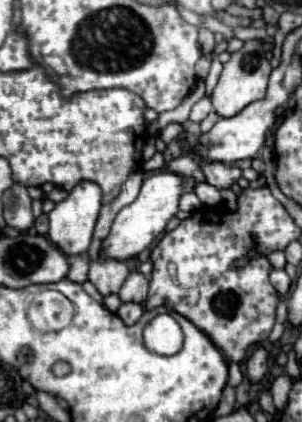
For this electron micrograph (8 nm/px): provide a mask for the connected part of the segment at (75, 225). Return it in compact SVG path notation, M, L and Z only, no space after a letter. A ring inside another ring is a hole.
M95 182L77 184L69 192L69 198L59 202L49 212L49 238L51 238L51 242L57 244L61 248L61 252L65 252L67 256L85 254L91 244L91 236L93 236L93 228L95 228L99 210L101 210L101 188Z

